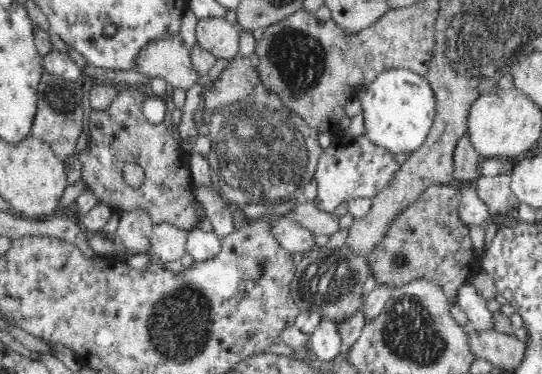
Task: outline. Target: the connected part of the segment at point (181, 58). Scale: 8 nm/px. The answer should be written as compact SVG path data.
M179 34L150 42L138 54L134 70L146 74L150 79L160 76L166 80L170 89L186 91L198 84L201 77L198 69L194 70L190 51Z

